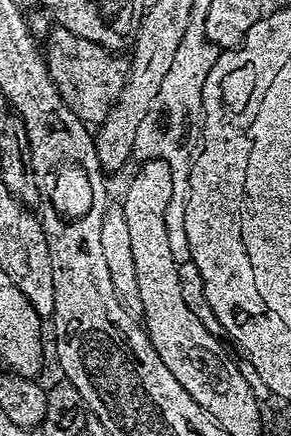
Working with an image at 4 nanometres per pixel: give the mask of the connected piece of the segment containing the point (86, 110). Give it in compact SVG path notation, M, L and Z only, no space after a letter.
M52 26L47 33L45 58L49 73L57 85L57 93L61 93L65 105L77 113L82 123L103 123L117 105L127 84L128 60L122 54L105 49L93 41L85 41L85 37L75 35L64 27Z

